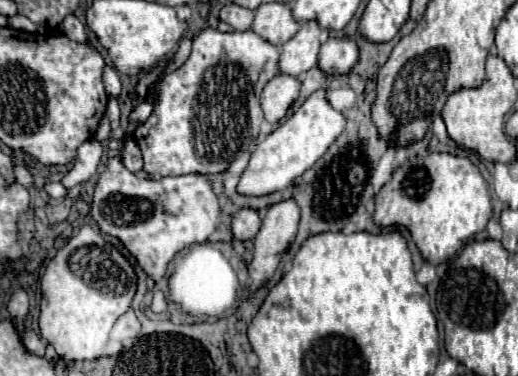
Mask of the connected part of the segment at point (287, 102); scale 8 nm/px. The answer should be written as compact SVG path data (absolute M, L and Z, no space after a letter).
M275 75L261 93L261 109L269 123L279 123L299 95L299 81L291 75Z

